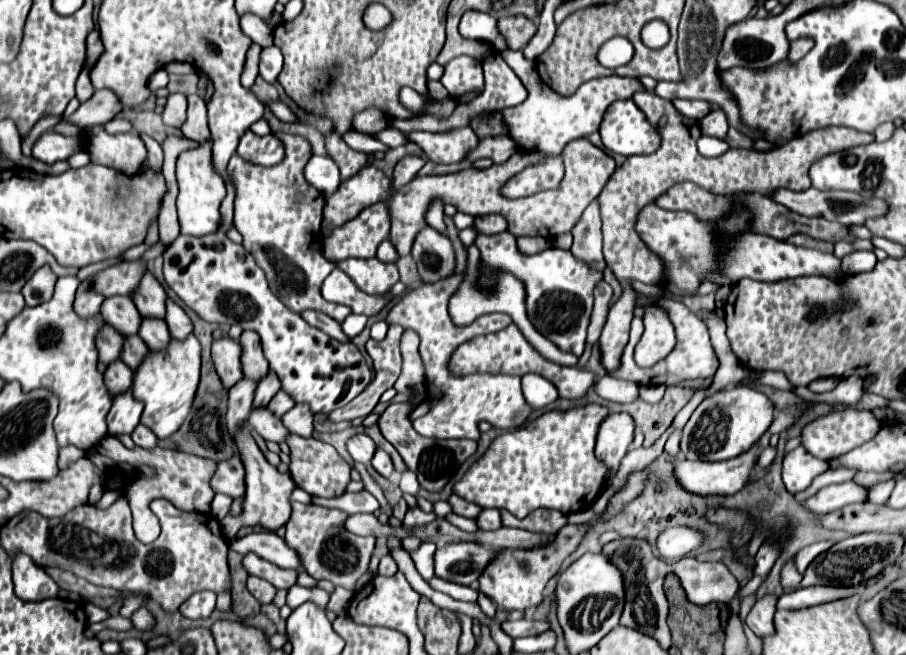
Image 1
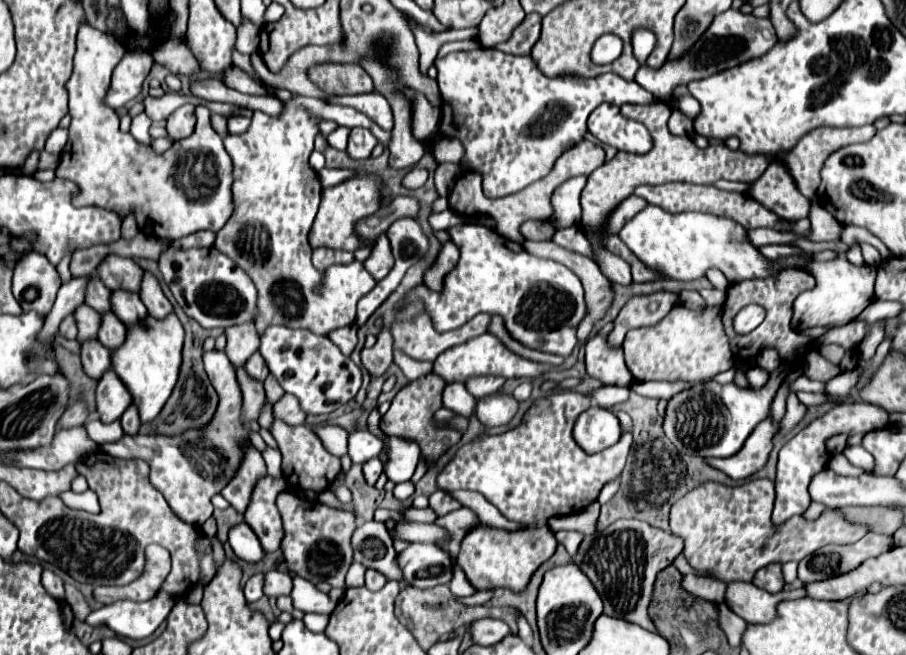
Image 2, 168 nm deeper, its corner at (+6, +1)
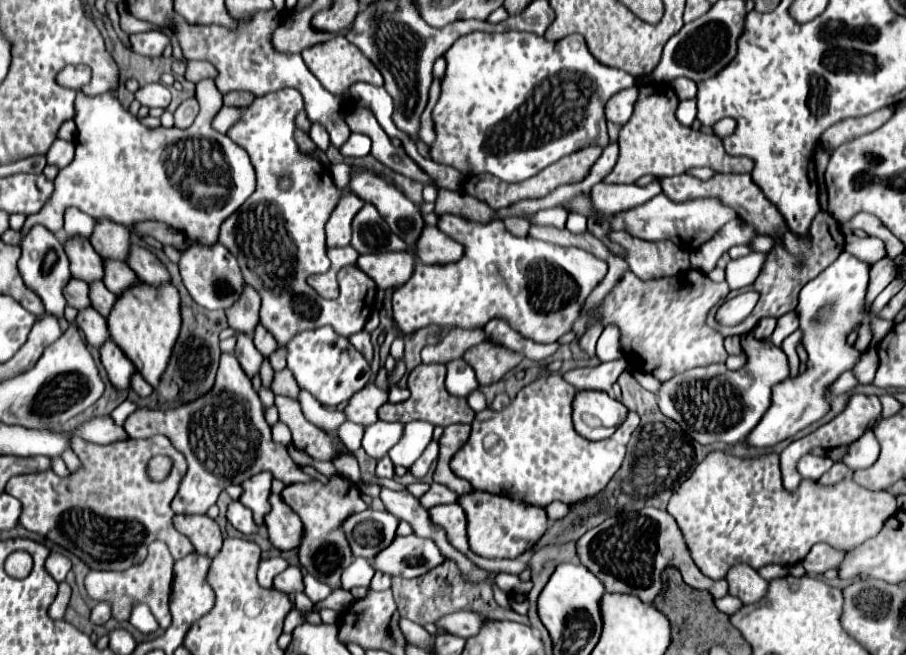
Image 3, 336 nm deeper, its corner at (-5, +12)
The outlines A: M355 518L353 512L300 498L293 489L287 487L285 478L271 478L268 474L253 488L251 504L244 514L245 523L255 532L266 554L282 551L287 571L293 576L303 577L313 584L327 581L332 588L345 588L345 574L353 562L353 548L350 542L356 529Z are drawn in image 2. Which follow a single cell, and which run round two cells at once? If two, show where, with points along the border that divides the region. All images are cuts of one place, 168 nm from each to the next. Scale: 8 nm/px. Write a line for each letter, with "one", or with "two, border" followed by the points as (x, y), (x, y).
A: two, border (288, 488), (274, 501), (283, 530), (280, 549)

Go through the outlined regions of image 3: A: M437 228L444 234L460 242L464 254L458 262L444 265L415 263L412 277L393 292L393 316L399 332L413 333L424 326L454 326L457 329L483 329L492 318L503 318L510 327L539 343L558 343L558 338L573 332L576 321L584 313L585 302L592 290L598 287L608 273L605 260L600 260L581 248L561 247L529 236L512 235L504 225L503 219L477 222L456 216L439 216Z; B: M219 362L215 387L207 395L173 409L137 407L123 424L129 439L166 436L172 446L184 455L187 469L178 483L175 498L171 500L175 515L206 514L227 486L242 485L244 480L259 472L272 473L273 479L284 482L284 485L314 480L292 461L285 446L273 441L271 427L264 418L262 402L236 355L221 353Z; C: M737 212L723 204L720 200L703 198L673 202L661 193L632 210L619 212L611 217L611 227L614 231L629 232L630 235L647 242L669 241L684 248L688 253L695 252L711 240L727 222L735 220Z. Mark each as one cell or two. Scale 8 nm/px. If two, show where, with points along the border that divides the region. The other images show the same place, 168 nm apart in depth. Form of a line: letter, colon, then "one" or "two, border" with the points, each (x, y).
A: one
B: one
C: one

